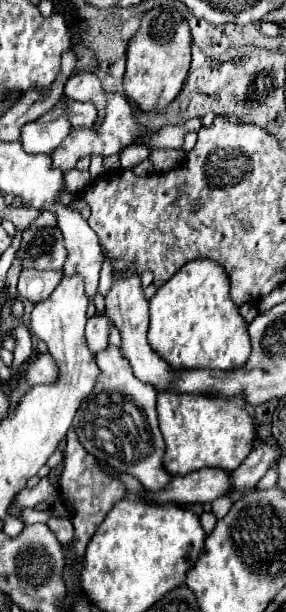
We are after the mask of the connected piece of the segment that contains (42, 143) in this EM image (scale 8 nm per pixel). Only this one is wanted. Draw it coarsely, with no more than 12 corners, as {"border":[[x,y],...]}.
{"border":[[68,100],[22,128],[30,154],[50,154],[68,136]]}

